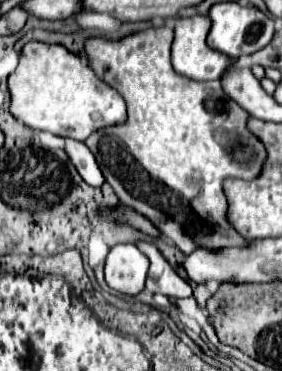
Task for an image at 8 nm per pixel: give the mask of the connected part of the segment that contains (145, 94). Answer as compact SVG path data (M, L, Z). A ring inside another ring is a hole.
M154 27L142 33L128 35L120 41L104 41L104 39L88 39L86 53L88 63L100 79L116 87L128 105L128 121L118 127L108 127L108 131L96 131L90 135L86 145L96 155L98 165L106 177L106 181L114 187L120 199L144 215L152 225L168 239L172 239L178 249L190 255L196 249L220 251L224 247L248 247L250 241L242 237L228 219L228 201L222 189L222 183L228 177L236 179L256 179L262 173L266 163L266 147L264 143L248 129L248 113L224 93L220 83L196 83L190 79L182 79L170 63L170 45L172 45L172 29ZM222 133L236 133L240 143L252 147L254 157L250 161L238 161L232 153L222 145ZM136 163L144 171L136 171Z

